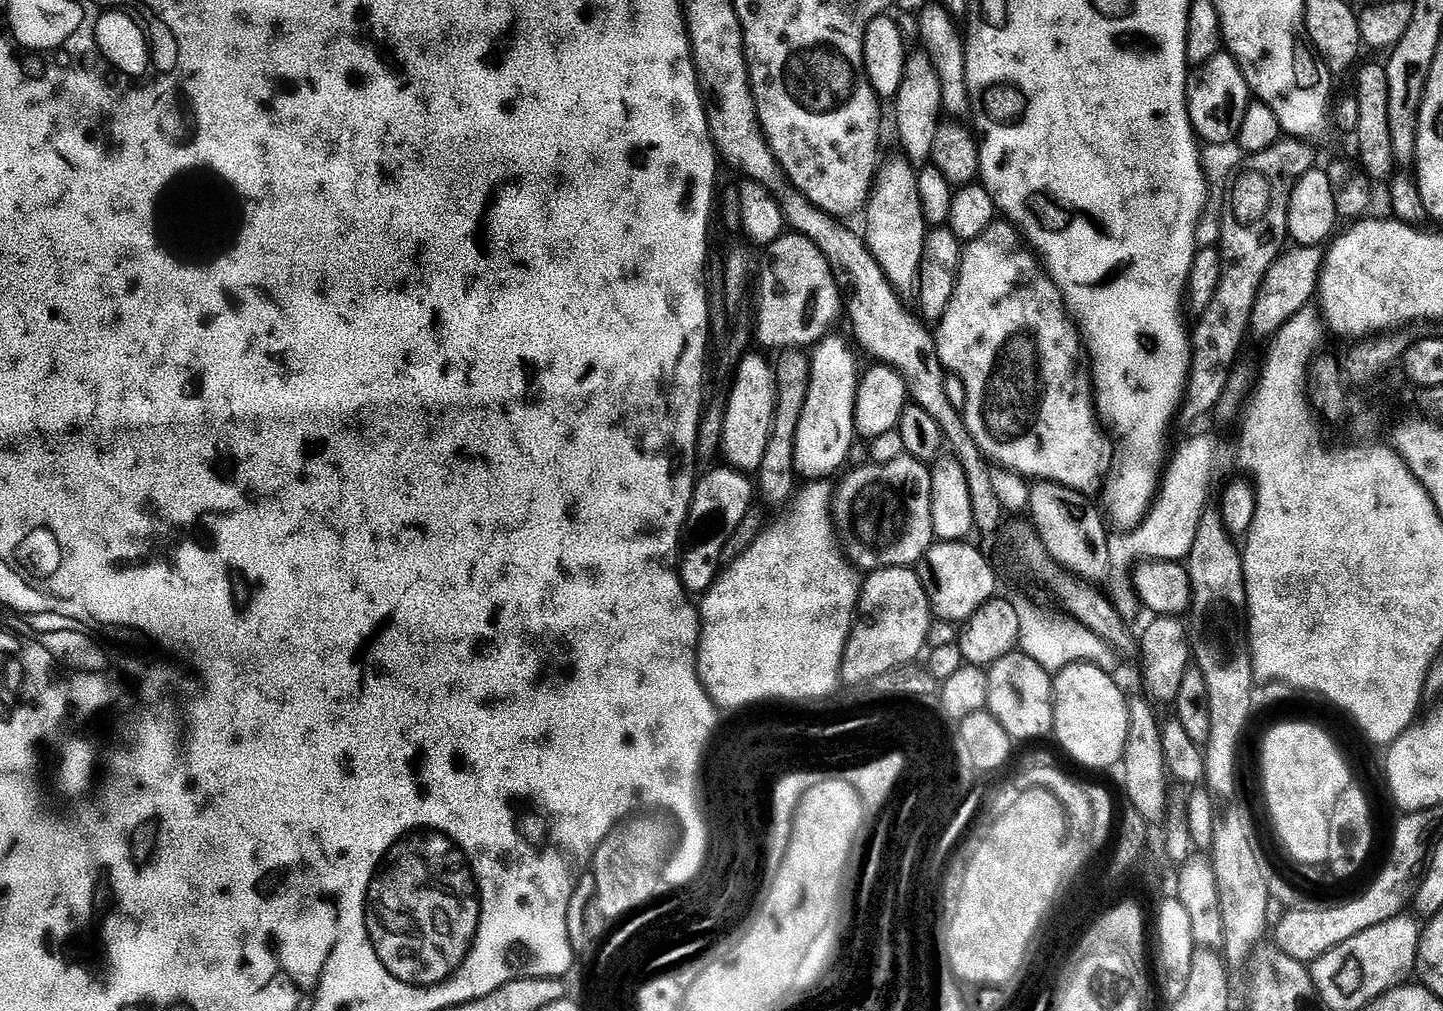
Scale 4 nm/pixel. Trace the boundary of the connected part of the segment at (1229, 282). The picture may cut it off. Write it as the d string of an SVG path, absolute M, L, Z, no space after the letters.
M1231 214L1225 215L1224 230L1222 232L1222 260L1224 269L1218 282L1218 290L1206 306L1204 313L1199 315L1196 329L1190 332L1190 363L1188 366L1188 387L1184 390L1182 407L1178 412L1178 420L1184 424L1192 424L1200 420L1204 415L1215 413L1216 405L1222 398L1233 375L1232 367L1236 364L1236 355L1240 352L1240 346L1244 342L1244 335L1249 335L1252 323L1252 311L1256 296L1260 292L1260 283L1268 273L1268 268L1280 259L1285 251L1284 240L1286 241L1286 229L1279 224L1268 222L1244 223L1236 220Z

